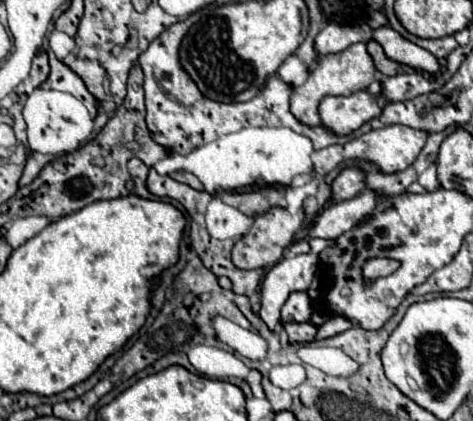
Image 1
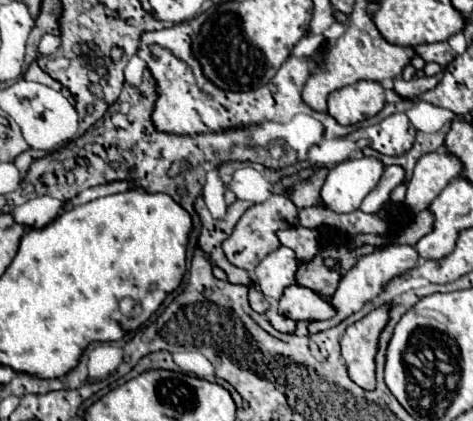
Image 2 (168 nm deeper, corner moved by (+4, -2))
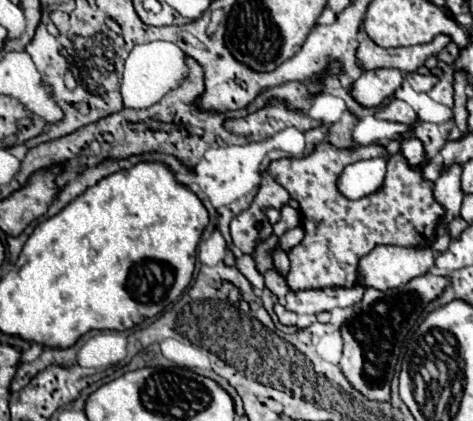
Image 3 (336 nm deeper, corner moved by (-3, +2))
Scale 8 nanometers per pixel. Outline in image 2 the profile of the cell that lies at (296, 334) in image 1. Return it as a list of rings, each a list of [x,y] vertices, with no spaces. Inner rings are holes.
[[[271,308],[265,312],[265,316],[267,316],[267,318],[269,318],[269,322],[273,324],[273,328],[277,328],[279,332],[285,332],[285,334],[295,332],[295,322],[293,322],[291,318],[281,316],[279,312],[275,312],[275,310],[271,310]]]

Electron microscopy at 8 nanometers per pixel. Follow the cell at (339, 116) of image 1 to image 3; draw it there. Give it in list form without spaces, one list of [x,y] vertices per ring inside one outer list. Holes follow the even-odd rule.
[[[380,68],[364,72],[350,88],[352,98],[364,108],[376,108],[402,84],[402,72],[396,68]]]

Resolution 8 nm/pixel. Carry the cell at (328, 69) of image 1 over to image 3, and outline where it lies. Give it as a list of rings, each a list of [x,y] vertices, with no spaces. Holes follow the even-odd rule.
[[[440,34],[428,44],[420,46],[408,46],[408,48],[380,48],[370,38],[364,38],[358,44],[356,58],[360,62],[360,68],[366,70],[378,70],[378,68],[398,68],[404,72],[416,72],[428,56],[436,56],[446,44],[450,42],[448,36]]]

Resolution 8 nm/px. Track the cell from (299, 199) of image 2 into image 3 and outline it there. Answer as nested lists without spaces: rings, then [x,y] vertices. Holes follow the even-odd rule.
[[[322,142],[316,146],[316,150],[302,160],[278,160],[270,164],[272,178],[284,186],[290,196],[300,204],[302,210],[302,226],[304,226],[304,240],[288,252],[292,268],[286,276],[288,286],[292,290],[308,290],[308,288],[348,288],[356,284],[356,264],[362,256],[366,256],[370,250],[374,250],[380,244],[394,244],[394,246],[430,246],[436,238],[436,226],[444,212],[444,208],[436,206],[432,196],[432,182],[424,182],[420,168],[412,170],[406,166],[406,160],[402,156],[388,158],[388,172],[384,178],[384,184],[378,192],[362,198],[362,200],[348,200],[336,190],[336,180],[344,166],[364,160],[364,158],[376,158],[384,156],[384,146],[366,146],[366,148],[350,148],[350,150],[338,150],[328,142]]]

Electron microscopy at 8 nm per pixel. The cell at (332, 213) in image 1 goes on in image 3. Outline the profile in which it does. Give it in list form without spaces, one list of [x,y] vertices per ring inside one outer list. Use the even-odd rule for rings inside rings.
[[[406,140],[400,148],[402,156],[408,160],[408,164],[412,164],[412,168],[420,168],[424,162],[424,148],[420,140]]]

